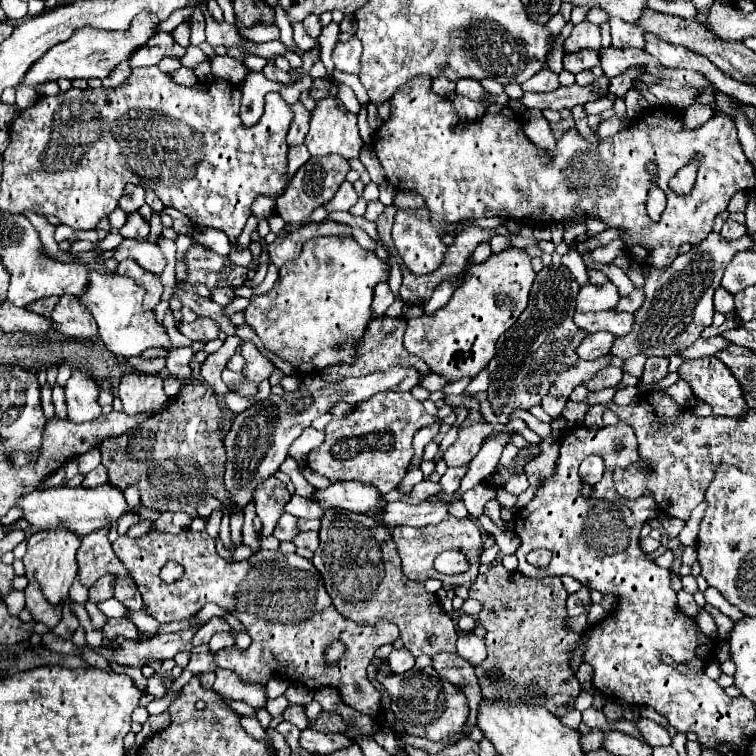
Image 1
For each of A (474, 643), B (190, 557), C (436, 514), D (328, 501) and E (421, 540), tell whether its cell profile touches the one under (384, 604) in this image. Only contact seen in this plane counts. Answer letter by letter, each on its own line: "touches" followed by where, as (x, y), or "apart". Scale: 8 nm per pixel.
A: touches (456, 642)
B: touches (345, 615)
C: touches (383, 523)
D: touches (349, 511)
E: touches (401, 561)

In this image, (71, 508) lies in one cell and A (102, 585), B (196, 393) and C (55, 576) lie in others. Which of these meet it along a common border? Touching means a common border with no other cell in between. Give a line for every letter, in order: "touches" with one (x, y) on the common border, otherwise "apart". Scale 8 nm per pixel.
A: apart
B: touches (151, 507)
C: touches (59, 526)

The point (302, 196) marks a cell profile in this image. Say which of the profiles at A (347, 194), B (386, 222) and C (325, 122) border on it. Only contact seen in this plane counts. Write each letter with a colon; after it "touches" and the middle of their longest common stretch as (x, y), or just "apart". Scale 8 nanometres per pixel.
A: touches (335, 193)
B: apart
C: touches (330, 154)

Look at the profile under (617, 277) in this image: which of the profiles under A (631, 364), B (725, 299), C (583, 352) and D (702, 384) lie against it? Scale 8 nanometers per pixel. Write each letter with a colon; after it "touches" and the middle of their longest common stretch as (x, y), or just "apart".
A: apart
B: apart
C: apart
D: apart

